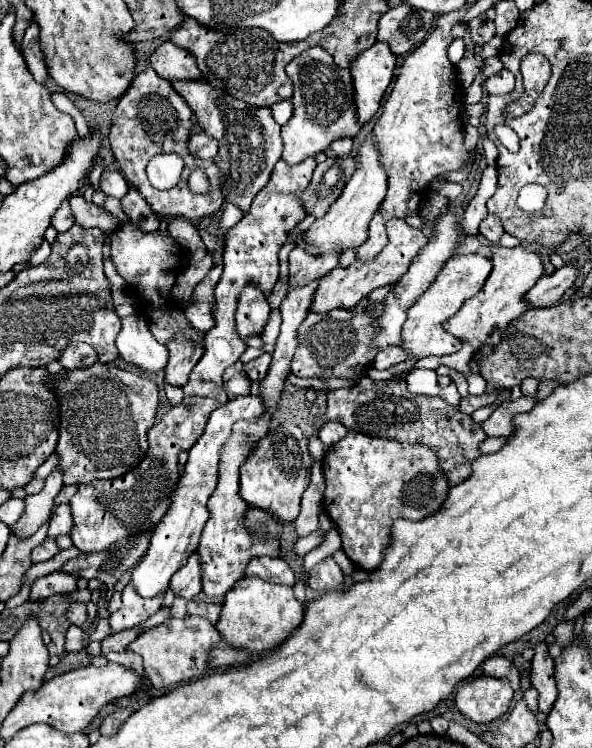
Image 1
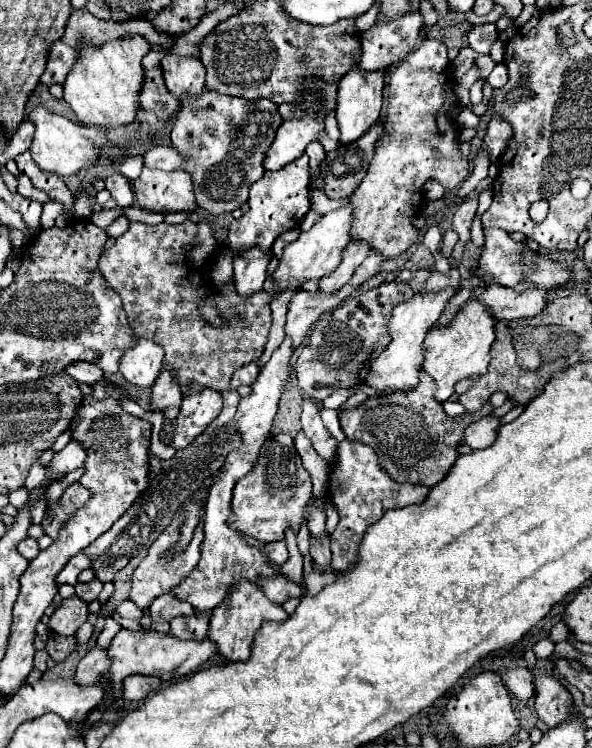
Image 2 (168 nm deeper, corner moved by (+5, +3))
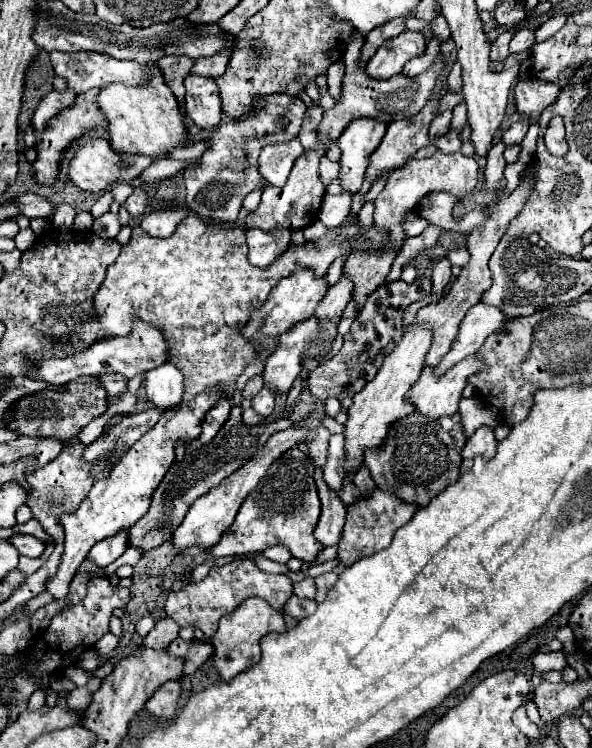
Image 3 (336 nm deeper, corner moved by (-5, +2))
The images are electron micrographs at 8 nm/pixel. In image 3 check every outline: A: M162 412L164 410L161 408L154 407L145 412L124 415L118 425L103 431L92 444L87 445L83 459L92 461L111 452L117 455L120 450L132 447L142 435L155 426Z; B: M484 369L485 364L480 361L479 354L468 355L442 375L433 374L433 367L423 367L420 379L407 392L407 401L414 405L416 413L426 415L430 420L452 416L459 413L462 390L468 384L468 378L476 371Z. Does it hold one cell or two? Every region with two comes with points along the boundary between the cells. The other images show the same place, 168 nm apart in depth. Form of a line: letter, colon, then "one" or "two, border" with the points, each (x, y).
A: one
B: one

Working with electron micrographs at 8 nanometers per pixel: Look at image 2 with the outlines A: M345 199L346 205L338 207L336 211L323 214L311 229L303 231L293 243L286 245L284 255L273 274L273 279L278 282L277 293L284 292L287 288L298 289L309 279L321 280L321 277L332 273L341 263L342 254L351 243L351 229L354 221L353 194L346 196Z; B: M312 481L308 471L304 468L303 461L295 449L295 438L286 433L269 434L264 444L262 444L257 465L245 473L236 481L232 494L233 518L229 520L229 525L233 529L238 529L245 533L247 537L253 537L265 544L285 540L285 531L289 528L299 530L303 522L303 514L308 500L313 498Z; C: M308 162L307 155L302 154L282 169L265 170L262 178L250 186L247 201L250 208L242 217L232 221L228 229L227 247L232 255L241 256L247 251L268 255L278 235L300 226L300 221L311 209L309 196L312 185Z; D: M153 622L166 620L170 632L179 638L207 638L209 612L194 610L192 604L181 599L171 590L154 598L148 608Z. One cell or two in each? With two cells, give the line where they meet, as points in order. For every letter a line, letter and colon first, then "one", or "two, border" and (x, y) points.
A: one
B: one
C: one
D: two, border (195, 611), (190, 614), (178, 614), (169, 622)

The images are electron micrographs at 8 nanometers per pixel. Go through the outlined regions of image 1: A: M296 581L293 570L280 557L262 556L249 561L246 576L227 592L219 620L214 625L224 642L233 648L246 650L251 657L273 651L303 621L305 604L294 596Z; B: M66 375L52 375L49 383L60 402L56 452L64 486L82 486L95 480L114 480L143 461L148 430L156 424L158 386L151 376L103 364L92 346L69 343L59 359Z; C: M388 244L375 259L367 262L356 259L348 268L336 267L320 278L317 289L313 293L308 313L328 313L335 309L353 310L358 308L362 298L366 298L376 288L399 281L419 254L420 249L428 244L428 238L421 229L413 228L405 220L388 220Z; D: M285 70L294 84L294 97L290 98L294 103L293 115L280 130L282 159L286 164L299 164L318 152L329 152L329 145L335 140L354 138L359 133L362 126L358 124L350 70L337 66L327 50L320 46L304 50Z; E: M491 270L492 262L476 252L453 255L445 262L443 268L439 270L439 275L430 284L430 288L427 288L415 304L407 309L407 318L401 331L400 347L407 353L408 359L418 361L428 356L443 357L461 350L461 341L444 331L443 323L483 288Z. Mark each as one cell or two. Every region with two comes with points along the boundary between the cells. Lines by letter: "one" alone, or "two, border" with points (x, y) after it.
A: two, border (246, 575), (256, 575), (271, 583), (290, 585), (292, 587)
B: two, border (97, 361), (88, 367), (66, 371)
C: one
D: one
E: one

